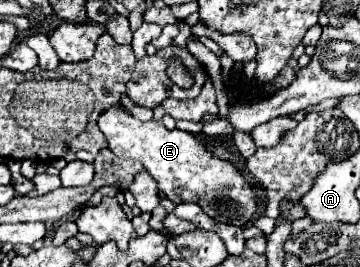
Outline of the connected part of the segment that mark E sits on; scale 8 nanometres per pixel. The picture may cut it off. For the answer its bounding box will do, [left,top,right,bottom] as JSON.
[98,106,256,226]

